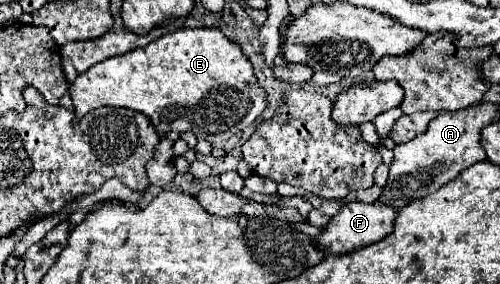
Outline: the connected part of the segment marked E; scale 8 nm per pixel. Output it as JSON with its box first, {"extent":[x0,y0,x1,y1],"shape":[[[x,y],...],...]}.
{"extent":[70,29,266,143],"shape":[[[176,29],[174,33],[168,33],[150,45],[142,49],[134,49],[130,53],[108,57],[106,61],[96,63],[86,73],[80,73],[70,83],[70,97],[74,103],[76,121],[80,121],[88,111],[98,107],[124,107],[142,111],[150,121],[154,121],[154,127],[158,133],[184,133],[192,131],[196,139],[206,139],[210,143],[222,143],[228,141],[232,135],[240,133],[244,127],[252,125],[256,117],[266,107],[266,93],[258,85],[250,61],[244,57],[240,45],[232,43],[222,35],[220,29]]]}

